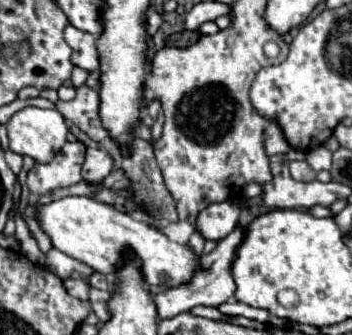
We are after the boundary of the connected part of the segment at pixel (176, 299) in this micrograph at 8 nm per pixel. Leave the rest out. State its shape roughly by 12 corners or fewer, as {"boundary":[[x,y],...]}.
{"boundary":[[239,223],[209,255],[191,285],[153,295],[157,317],[235,295],[231,261],[249,223]]}

